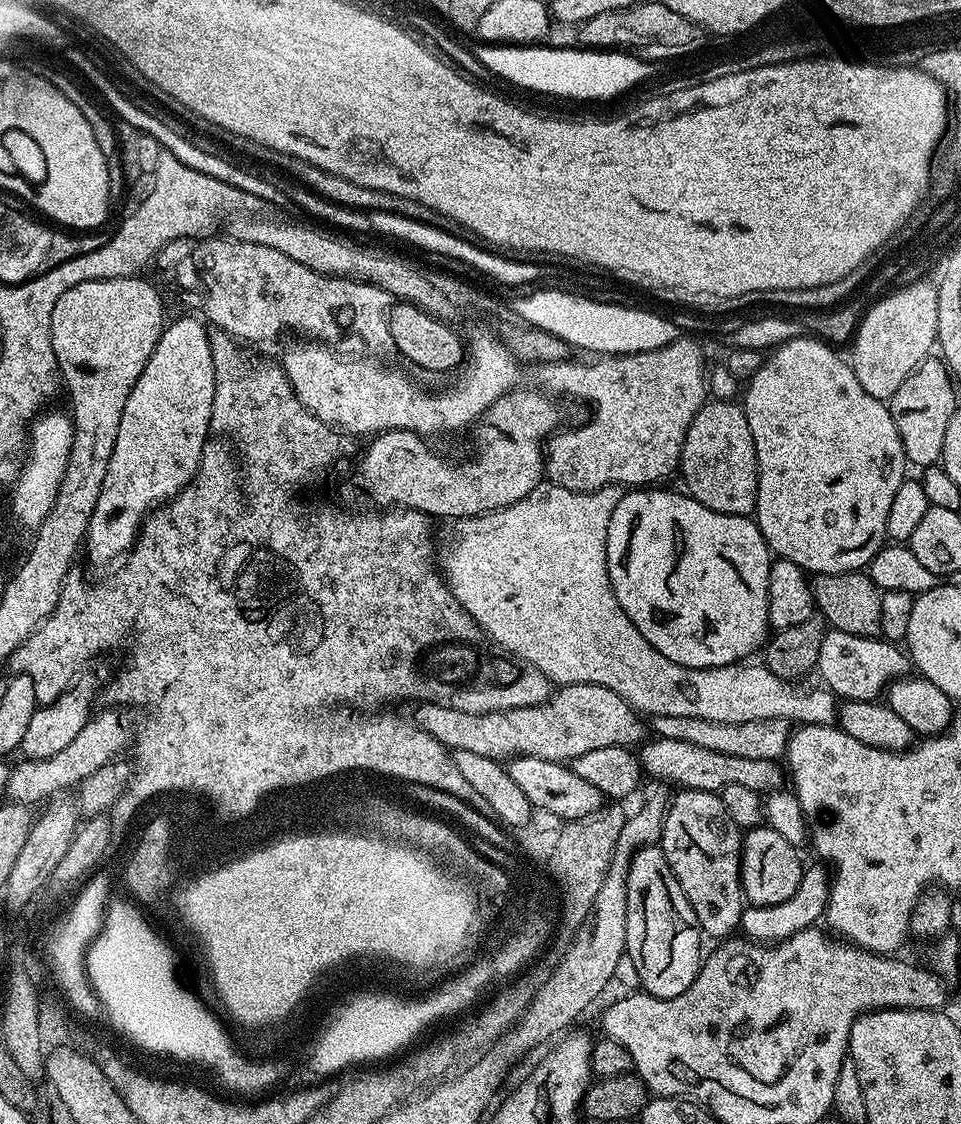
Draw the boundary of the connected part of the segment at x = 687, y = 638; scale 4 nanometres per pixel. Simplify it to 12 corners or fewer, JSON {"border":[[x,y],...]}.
{"border":[[625,491],[608,573],[642,638],[687,668],[770,636],[755,519]]}

